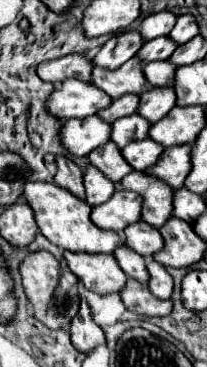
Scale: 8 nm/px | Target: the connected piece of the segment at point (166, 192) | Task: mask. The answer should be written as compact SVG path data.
M131 171L129 175L125 175L125 179L121 179L119 189L141 195L141 199L143 199L141 219L145 223L149 223L151 227L159 229L171 217L173 189L167 183L163 183L161 179L153 179L151 175Z

